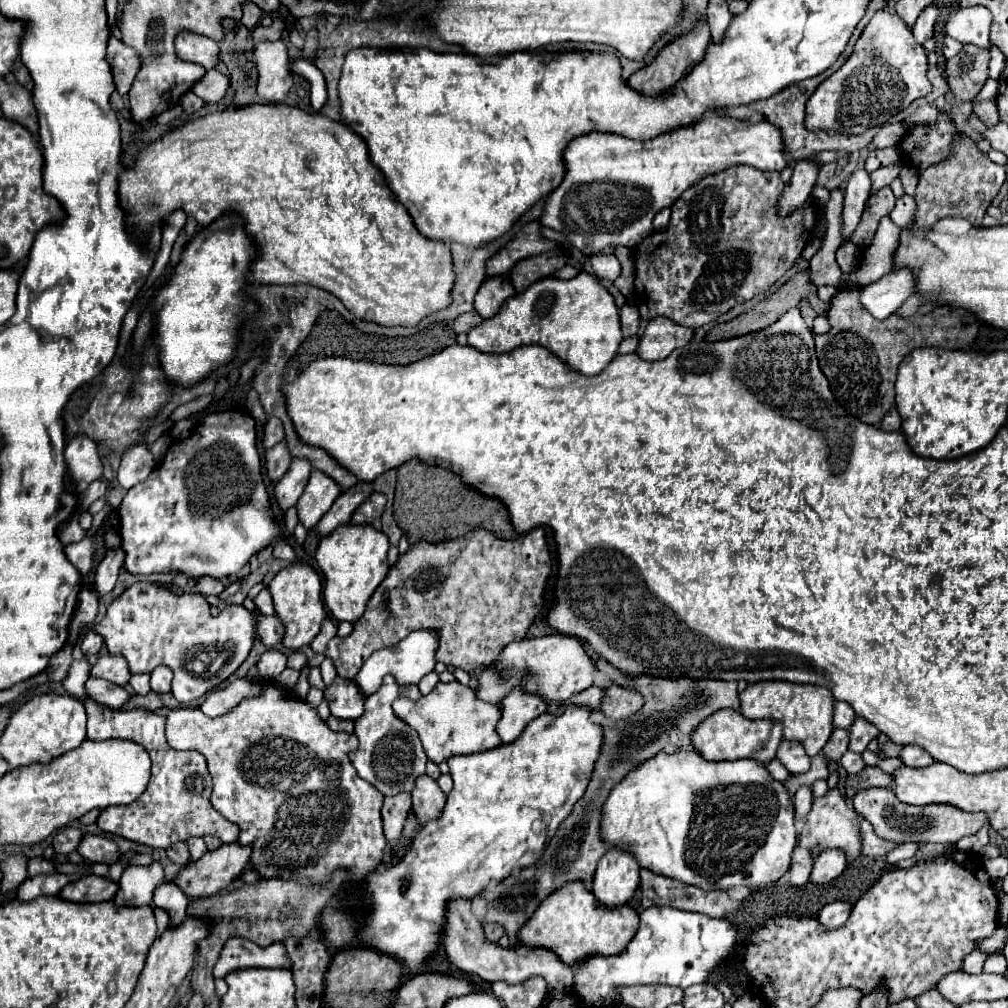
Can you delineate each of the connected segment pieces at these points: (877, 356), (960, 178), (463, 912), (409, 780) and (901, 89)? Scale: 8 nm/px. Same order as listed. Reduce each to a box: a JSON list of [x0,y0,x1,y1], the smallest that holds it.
[[815,284,977,424],[913,134,1005,228],[443,900,571,990],[349,676,427,796],[805,10,933,134]]

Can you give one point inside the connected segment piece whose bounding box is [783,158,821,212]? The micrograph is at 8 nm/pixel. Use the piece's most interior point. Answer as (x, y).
(806, 171)

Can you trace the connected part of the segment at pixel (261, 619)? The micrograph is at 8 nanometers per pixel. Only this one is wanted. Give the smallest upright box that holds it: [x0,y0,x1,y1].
[257,614,285,646]

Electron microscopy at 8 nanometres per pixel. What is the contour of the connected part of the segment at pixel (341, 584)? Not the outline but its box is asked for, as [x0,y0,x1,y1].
[315,524,389,622]

